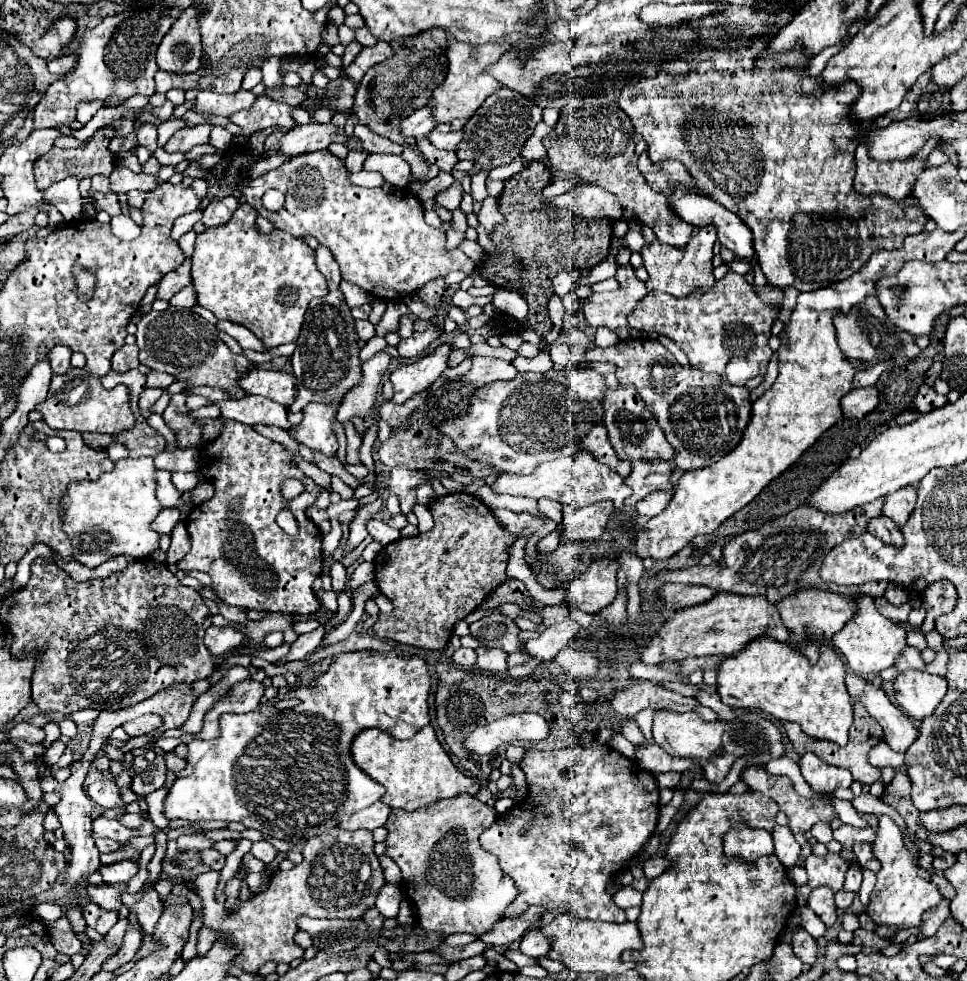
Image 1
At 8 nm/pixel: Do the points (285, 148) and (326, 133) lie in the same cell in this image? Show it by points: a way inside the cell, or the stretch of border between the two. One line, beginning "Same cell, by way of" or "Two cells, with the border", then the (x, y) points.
Same cell, by way of (305, 140)

